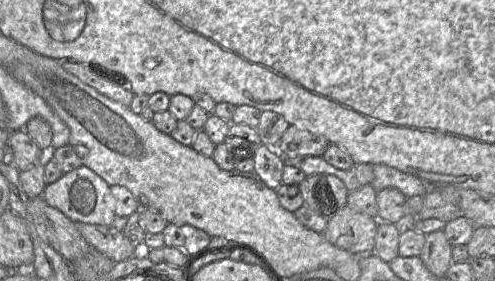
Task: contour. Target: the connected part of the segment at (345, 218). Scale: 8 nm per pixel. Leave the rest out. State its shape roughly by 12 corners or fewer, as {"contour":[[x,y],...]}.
{"contour":[[344,205],[323,235],[355,255],[372,254],[378,222]]}

